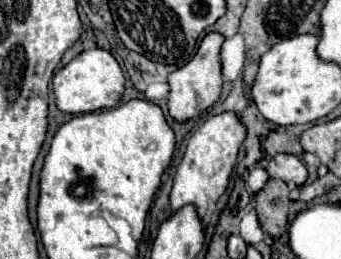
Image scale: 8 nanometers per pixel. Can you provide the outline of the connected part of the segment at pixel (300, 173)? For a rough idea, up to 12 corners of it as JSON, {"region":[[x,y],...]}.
{"region":[[277,154],[267,164],[271,178],[291,186],[307,180],[307,168],[293,154]]}

